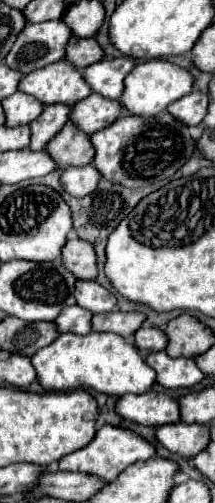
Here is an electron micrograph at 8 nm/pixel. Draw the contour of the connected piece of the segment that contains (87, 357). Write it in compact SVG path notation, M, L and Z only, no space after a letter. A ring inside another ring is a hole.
M62 333L52 345L40 349L32 355L32 365L38 373L38 381L46 391L68 391L68 389L94 389L106 395L126 395L126 393L144 393L156 381L156 371L146 365L136 345L116 333L98 333L88 335Z

